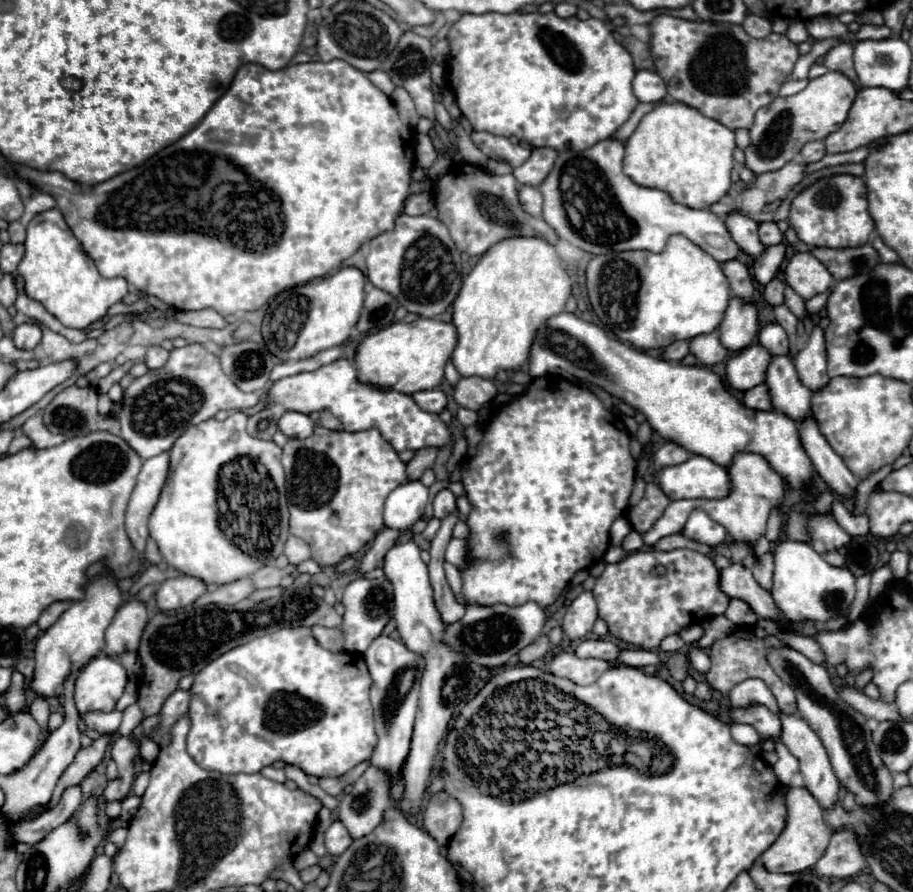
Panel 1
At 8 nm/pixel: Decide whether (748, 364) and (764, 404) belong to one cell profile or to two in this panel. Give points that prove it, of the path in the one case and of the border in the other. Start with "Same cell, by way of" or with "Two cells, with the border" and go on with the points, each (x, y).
Two cells, with the border (741, 395), (746, 390), (750, 390), (750, 388), (754, 388), (754, 386), (759, 386), (760, 384), (765, 383)

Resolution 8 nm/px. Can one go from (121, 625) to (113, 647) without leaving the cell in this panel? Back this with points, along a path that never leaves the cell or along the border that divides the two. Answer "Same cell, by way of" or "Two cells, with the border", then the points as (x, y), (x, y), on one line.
Same cell, by way of (113, 636)

